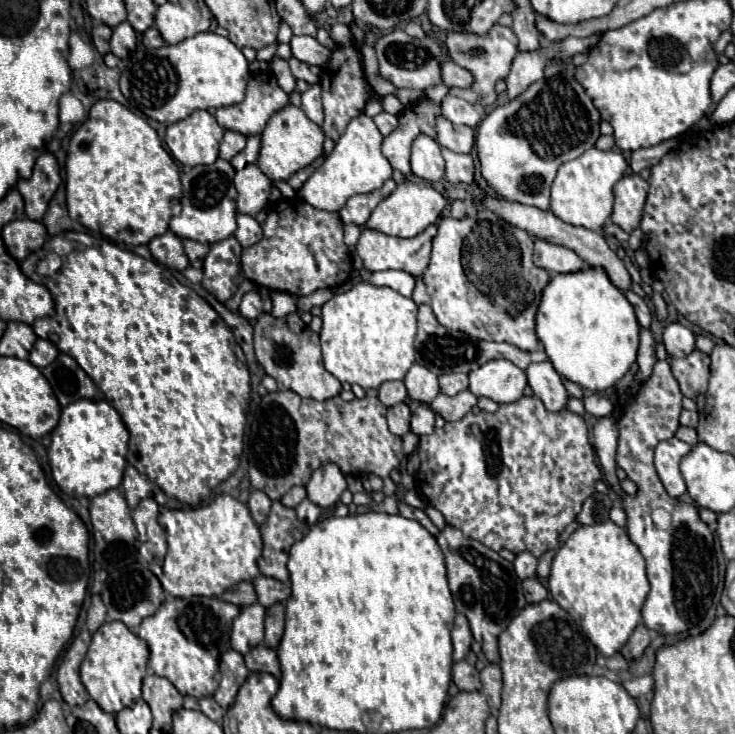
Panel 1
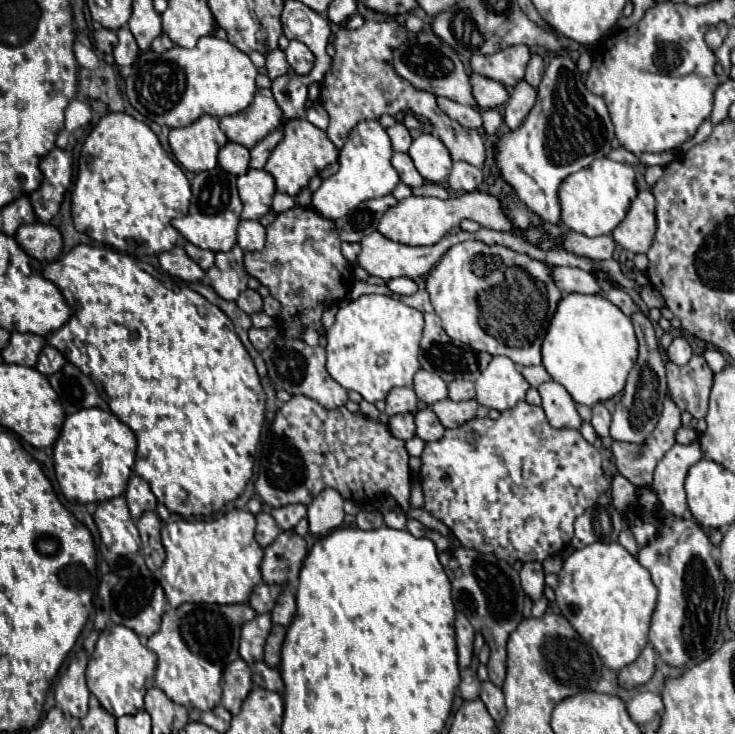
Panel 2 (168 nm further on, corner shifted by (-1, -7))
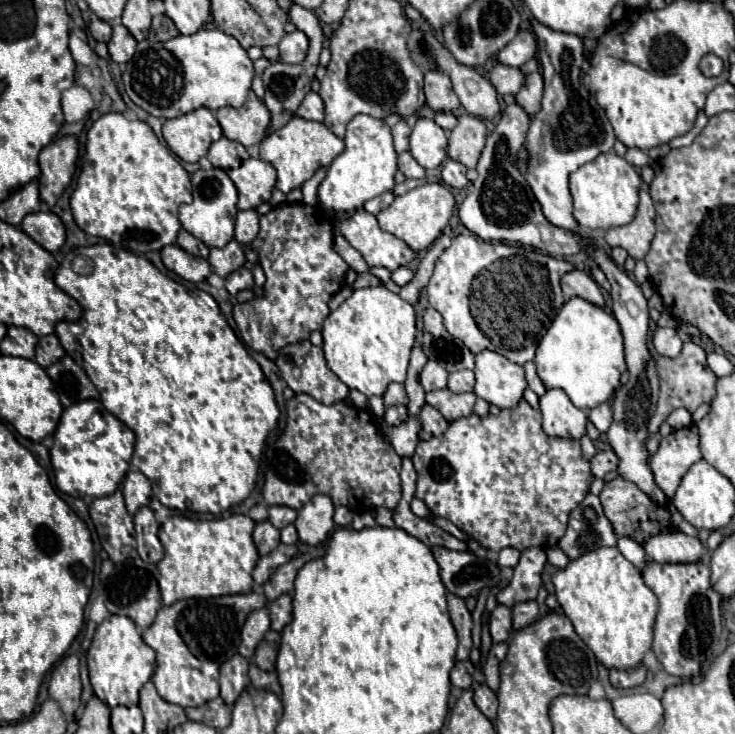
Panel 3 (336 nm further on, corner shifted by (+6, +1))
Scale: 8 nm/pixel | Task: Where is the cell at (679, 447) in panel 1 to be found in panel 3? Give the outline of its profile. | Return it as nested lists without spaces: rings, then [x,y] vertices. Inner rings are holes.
[[[691,424],[681,430],[673,430],[669,436],[661,438],[659,450],[651,456],[651,468],[657,486],[667,498],[673,498],[681,478],[691,468],[691,464],[701,460],[697,426]]]

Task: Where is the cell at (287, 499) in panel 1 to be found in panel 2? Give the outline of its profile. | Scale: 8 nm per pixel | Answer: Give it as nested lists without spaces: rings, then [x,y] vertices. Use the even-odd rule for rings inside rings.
[[[288,504],[288,506],[272,510],[272,516],[282,530],[290,530],[298,524],[300,518],[306,516],[306,506],[304,504]]]

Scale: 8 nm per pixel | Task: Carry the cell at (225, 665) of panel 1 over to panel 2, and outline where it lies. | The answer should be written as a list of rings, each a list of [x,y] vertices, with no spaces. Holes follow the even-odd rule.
[[[238,658],[224,668],[224,694],[222,694],[220,704],[228,712],[238,714],[238,710],[250,690],[252,690],[250,668],[246,662],[242,662],[242,658]]]

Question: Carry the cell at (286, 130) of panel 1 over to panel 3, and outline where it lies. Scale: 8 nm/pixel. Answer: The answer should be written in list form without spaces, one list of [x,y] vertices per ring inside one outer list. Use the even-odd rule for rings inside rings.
[[[293,116],[283,128],[265,136],[265,140],[259,144],[259,150],[261,158],[277,170],[277,188],[287,194],[309,180],[319,168],[329,168],[331,160],[345,150],[345,142],[337,138],[325,124]]]

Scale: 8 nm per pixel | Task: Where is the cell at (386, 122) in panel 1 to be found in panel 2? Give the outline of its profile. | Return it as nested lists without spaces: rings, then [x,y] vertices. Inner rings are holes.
[[[396,122],[392,128],[386,130],[388,136],[390,136],[390,142],[392,142],[392,148],[394,152],[408,152],[410,144],[412,144],[412,136],[408,132],[408,128],[404,128],[404,124]]]

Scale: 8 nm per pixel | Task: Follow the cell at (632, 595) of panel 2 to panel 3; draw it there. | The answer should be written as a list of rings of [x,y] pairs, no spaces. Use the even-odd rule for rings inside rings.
[[[599,548],[567,564],[551,576],[561,610],[571,620],[575,632],[607,668],[633,670],[641,664],[653,642],[657,598],[645,586],[639,568],[623,558],[619,548]]]

